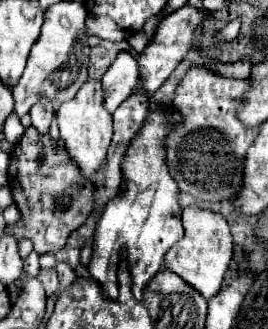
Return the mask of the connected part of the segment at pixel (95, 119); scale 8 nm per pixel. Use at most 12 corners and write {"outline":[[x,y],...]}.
{"outline":[[101,81],[57,105],[61,143],[91,179],[105,161],[113,121]]}

